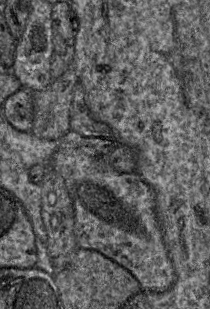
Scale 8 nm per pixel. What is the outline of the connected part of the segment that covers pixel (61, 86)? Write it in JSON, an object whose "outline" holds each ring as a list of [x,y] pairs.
{"outline":[[[69,64],[66,71],[44,90],[32,92],[33,102],[33,124],[31,133],[45,140],[58,140],[70,131],[71,106],[73,103],[73,92],[78,77]]]}

